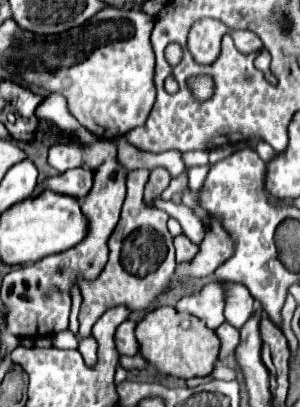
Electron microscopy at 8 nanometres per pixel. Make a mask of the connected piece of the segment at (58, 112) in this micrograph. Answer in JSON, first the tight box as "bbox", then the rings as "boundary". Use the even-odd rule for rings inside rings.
{"bbox":[38,95,98,143],"boundary":[[[48,95],[48,99],[38,107],[38,115],[44,119],[52,119],[56,121],[66,133],[70,131],[74,137],[78,137],[82,143],[94,143],[98,137],[94,137],[88,129],[80,127],[80,123],[76,123],[76,119],[72,119],[68,107],[66,107],[66,99],[62,95]]]}

